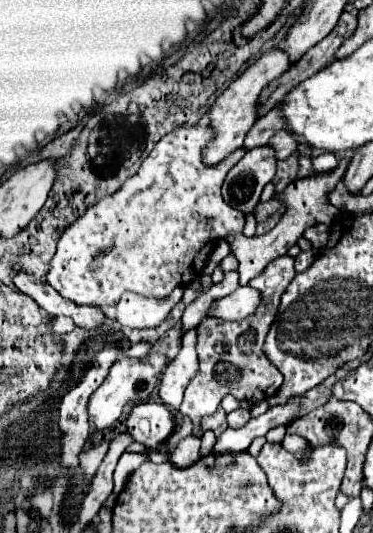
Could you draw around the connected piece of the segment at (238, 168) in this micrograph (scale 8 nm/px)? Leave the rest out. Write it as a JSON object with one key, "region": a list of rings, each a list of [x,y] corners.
{"region":[[[271,145],[249,149],[245,157],[227,173],[223,183],[223,199],[243,213],[251,213],[259,203],[263,187],[273,181],[277,157]]]}

